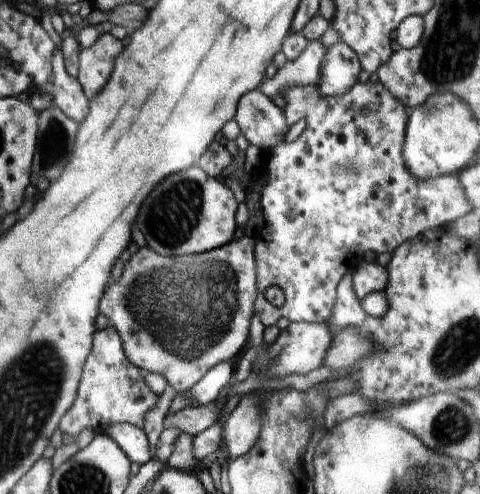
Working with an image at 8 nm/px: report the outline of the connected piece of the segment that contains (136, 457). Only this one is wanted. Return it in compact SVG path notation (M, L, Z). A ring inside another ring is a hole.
M113 424L113 426L103 428L103 434L109 436L117 444L117 448L129 460L133 460L135 466L143 466L145 462L149 462L147 438L141 428L131 426L131 424Z

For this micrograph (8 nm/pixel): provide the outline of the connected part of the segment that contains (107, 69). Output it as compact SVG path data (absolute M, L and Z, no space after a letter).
M103 34L93 46L79 52L79 74L75 80L79 82L87 100L93 100L103 90L113 68L113 58L121 50L123 46L119 40L115 40L111 34Z

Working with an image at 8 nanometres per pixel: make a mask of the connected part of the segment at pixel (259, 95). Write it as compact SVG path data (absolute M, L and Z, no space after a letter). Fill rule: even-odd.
M259 90L247 92L237 104L237 116L233 120L245 140L257 146L261 152L269 150L279 138L289 132L285 112L279 110L269 96Z

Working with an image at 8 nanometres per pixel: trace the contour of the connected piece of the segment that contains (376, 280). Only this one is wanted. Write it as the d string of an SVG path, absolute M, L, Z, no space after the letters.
M359 262L359 268L351 274L351 286L357 302L367 294L383 292L387 286L387 268L377 266L377 262Z

